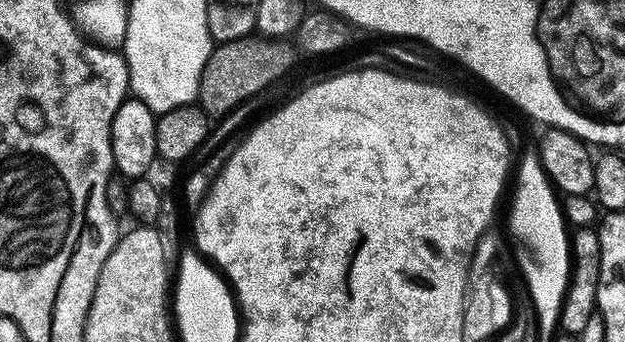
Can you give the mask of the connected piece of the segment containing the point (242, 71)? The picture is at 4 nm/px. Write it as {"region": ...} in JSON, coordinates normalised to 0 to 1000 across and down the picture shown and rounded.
{"region":[[[390,114],[374,120],[370,132],[350,132],[339,146],[326,205],[322,208],[317,316],[333,345],[357,342],[387,295],[395,295],[400,284],[411,281],[419,260],[430,257],[464,190],[459,143],[445,117]]]}

